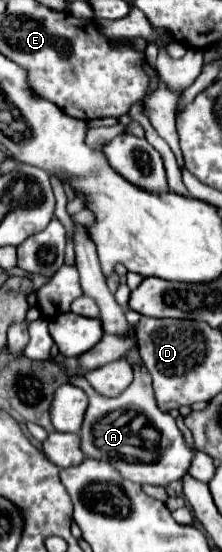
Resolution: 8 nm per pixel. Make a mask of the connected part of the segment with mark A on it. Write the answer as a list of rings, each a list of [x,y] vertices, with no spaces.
[[[145,368],[135,370],[135,380],[117,398],[99,396],[81,376],[71,376],[69,382],[81,384],[85,394],[89,396],[83,428],[79,432],[81,450],[87,458],[109,462],[125,480],[137,484],[167,486],[183,476],[183,472],[191,464],[193,450],[185,444],[175,418],[157,408],[151,388],[151,376]]]

